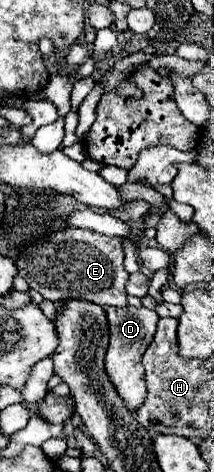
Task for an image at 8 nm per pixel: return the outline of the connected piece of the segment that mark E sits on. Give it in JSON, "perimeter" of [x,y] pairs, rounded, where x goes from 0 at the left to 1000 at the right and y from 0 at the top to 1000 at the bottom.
{"perimeter":[[[308,483],[271,496],[234,496],[224,508],[168,508],[93,547],[75,547],[84,581],[140,602],[140,614],[178,614],[215,636],[402,636],[458,648],[589,648],[589,593],[598,576],[579,572],[579,513],[589,504],[486,500],[430,487]]]}

